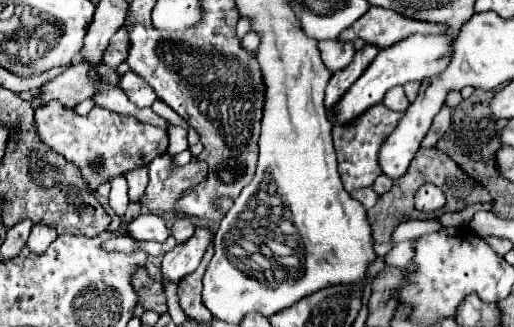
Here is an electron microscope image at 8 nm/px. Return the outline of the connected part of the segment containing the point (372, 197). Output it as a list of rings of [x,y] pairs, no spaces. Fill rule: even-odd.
[[[373,187],[355,189],[355,191],[351,191],[351,195],[353,195],[355,199],[359,199],[359,201],[363,203],[363,207],[365,207],[365,209],[371,209],[371,207],[375,207],[375,203],[377,203],[377,199],[379,199],[379,195],[373,191]]]

